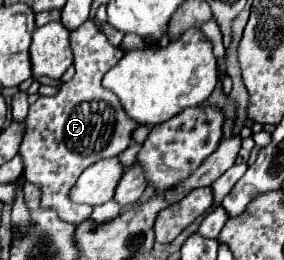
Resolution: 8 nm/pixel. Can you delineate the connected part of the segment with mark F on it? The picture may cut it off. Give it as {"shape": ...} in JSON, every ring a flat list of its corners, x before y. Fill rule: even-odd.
{"shape":[[91,19,79,29,71,31,71,49,75,55,75,75,69,83,59,87,57,95,41,95,29,107,19,153,25,163,25,179,43,189,41,207,57,209,63,221,75,225,91,215,91,207,73,203,69,199,73,183,77,183,79,175,91,163,123,153,129,147,131,135,139,123,129,119,125,109,121,109,117,95,101,85,103,75,123,57,123,51,113,47,105,33,99,31]]}

